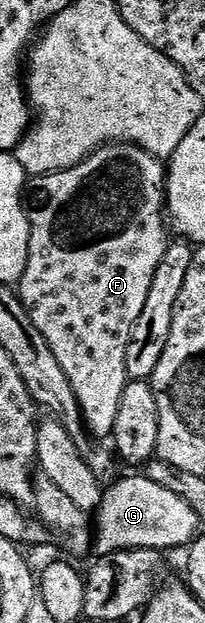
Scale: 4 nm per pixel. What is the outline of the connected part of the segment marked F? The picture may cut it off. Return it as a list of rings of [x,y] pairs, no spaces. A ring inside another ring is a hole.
[[[109,142],[69,170],[60,170],[56,174],[41,174],[31,179],[26,190],[26,209],[30,228],[30,248],[26,272],[18,283],[18,293],[24,307],[30,312],[30,320],[34,320],[34,328],[46,336],[46,344],[50,344],[50,352],[62,364],[62,372],[66,372],[66,380],[70,380],[70,388],[78,396],[78,404],[82,408],[85,427],[93,439],[111,439],[114,420],[118,420],[118,404],[122,400],[122,392],[130,381],[126,368],[126,348],[130,344],[130,336],[134,332],[134,324],[138,324],[138,316],[142,316],[142,308],[146,308],[146,296],[150,296],[150,284],[154,280],[154,272],[158,272],[158,264],[162,264],[162,256],[168,251],[170,238],[164,235],[166,230],[166,166],[161,159],[154,157],[140,146],[130,142]]]

